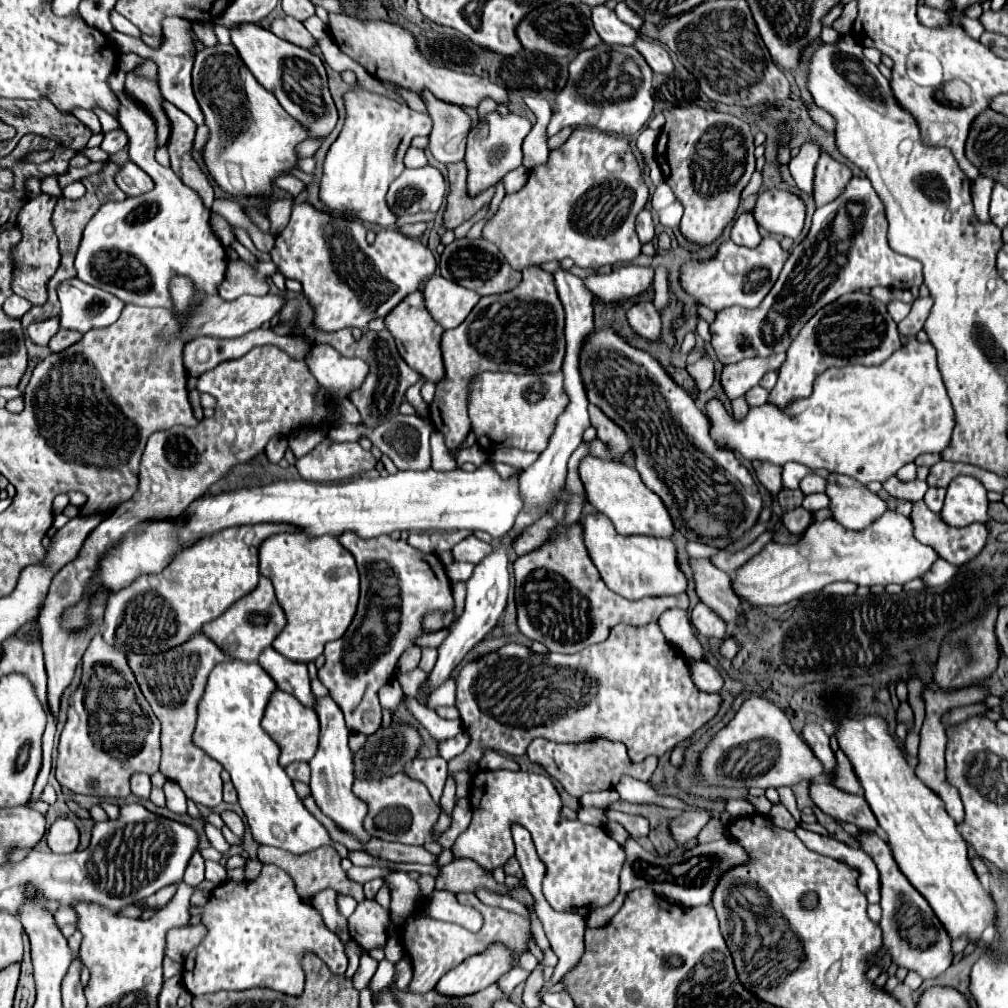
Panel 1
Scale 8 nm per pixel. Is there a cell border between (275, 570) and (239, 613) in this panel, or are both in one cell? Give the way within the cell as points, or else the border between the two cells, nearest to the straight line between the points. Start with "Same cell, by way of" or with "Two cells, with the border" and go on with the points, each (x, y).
Two cells, with the border (260, 576), (271, 580), (277, 601), (283, 608), (286, 617), (286, 625), (279, 635), (275, 637), (272, 646)

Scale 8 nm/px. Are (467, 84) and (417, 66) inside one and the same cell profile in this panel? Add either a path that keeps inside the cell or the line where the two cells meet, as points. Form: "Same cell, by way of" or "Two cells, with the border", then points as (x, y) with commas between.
Same cell, by way of (442, 84)

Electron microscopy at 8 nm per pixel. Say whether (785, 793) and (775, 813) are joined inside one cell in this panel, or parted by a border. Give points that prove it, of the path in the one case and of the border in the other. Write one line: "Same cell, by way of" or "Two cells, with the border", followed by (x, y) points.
Two cells, with the border (781, 802), (789, 810), (789, 813), (793, 815), (793, 818), (796, 820), (798, 825)

